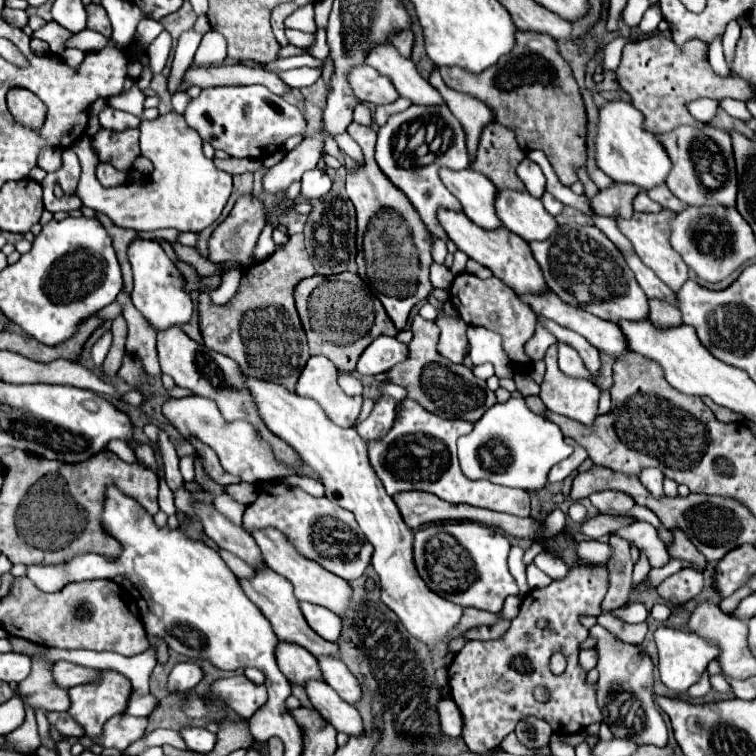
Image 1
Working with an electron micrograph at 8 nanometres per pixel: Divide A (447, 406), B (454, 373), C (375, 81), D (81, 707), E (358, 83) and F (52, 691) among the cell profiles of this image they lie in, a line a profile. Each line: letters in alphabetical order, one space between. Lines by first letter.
A B
C E
D
F

